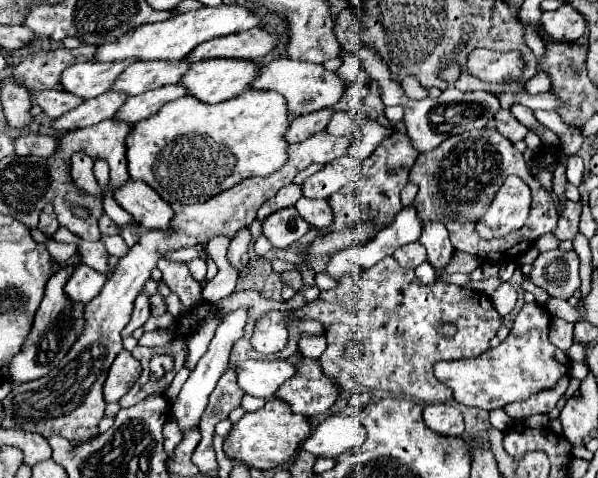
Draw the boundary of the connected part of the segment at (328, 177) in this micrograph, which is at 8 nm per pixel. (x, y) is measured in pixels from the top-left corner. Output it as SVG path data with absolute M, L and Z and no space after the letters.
M350 156L336 158L324 164L320 172L310 176L302 184L302 192L306 198L328 198L330 194L334 194L336 190L340 190L350 182L352 172L354 172L354 160Z

